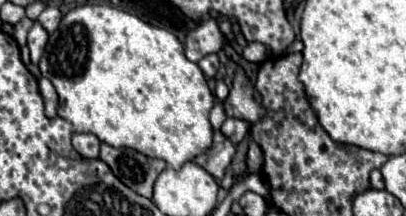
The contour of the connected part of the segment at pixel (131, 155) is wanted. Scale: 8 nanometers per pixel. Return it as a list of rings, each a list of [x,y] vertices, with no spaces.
[[[102,144],[100,160],[104,160],[114,172],[114,176],[118,176],[128,188],[146,198],[152,198],[154,180],[166,168],[164,160],[148,158],[136,150],[114,148],[108,144]]]

